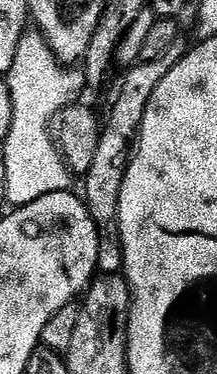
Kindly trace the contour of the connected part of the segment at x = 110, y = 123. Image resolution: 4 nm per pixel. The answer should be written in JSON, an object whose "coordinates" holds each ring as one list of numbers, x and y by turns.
{"coordinates":[[179,38,171,49,166,50,160,58,142,60,132,68,125,69,122,85,118,88,118,97,110,110,110,117,105,117,100,146,96,146,96,154,92,161,92,170,81,181,80,195,86,202,86,209,98,224,98,272,103,275,119,275,123,271,122,240,118,236,118,215,120,214,120,190,124,190,124,178,128,174,130,157,136,147,136,141,142,131,144,114,148,110,148,102,152,102,152,94,156,94,156,86,184,58,188,51,185,39]]}

